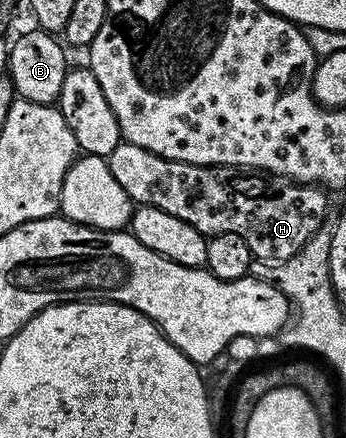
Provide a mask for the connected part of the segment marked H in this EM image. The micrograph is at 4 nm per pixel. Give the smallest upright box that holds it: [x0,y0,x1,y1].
[107,140,329,263]

